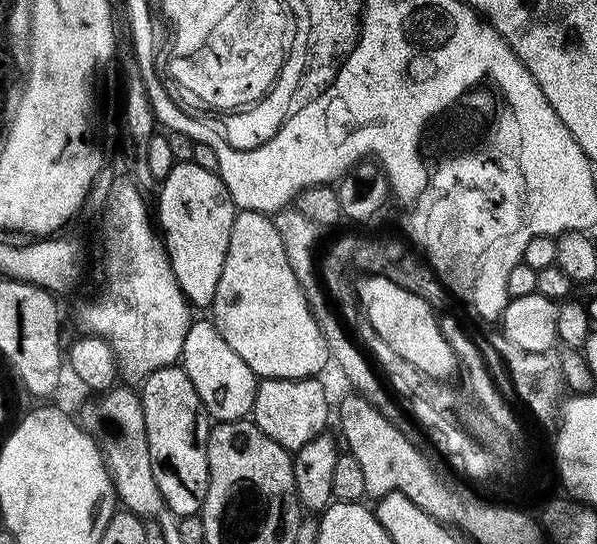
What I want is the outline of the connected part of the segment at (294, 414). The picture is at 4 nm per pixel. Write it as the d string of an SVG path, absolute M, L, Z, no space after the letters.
M316 377L311 378L266 378L258 381L255 392L255 404L251 420L275 444L285 450L296 452L315 436L326 433L328 422L331 422L331 406L329 398L325 395L325 386Z

